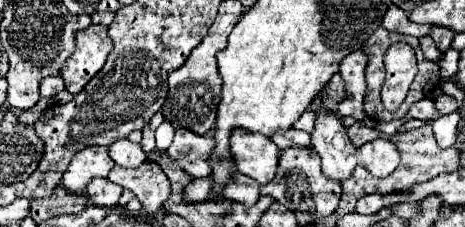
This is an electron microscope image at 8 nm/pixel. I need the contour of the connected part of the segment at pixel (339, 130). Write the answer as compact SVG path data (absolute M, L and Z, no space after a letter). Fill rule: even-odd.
M320 114L312 132L312 146L322 158L322 172L334 182L344 182L358 166L356 150L346 128L334 114Z

